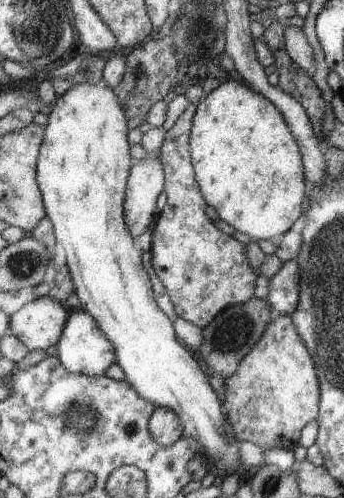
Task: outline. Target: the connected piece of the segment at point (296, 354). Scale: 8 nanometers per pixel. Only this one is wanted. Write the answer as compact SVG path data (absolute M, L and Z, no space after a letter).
M275 314L273 322L266 327L266 333L258 345L241 361L238 371L225 379L225 412L229 416L236 436L241 441L251 441L265 451L270 449L289 449L299 443L306 425L318 420L321 413L321 381L317 364L314 363L301 332L294 325L293 316Z

